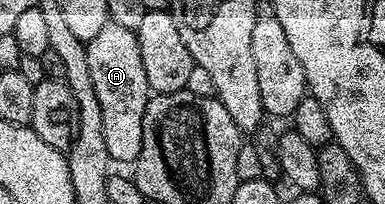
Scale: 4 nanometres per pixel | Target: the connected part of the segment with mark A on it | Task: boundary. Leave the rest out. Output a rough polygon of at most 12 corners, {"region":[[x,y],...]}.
{"region":[[135,30],[87,42],[106,152],[135,163],[150,97]]}

